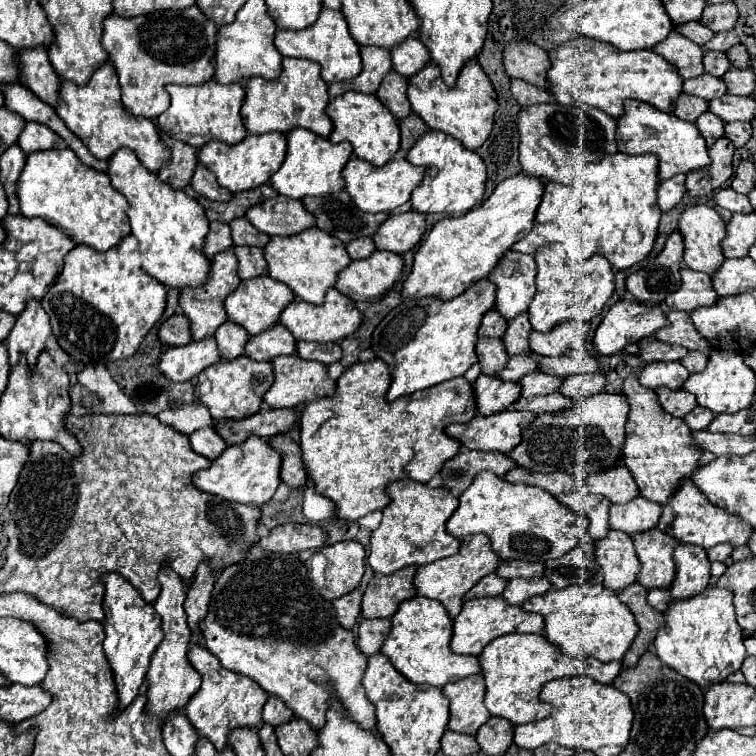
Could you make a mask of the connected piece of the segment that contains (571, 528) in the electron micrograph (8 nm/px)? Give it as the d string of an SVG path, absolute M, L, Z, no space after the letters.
M493 472L477 474L477 480L459 496L459 508L447 522L447 532L455 538L483 532L489 536L493 550L507 560L547 562L561 558L581 538L577 536L577 518L553 494L525 484L511 484Z

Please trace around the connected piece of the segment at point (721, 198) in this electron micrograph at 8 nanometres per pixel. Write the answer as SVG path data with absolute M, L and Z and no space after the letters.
M721 188L715 196L713 196L715 204L729 210L729 212L741 212L741 214L751 214L753 206L749 204L749 198L743 194L733 192L731 188Z

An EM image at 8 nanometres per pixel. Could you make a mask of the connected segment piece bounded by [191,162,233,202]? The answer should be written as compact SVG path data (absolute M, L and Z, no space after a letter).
M197 162L197 168L195 168L195 174L191 178L191 186L197 194L209 198L209 200L219 200L219 202L227 202L233 194L231 192L225 192L219 188L217 180L213 178L213 174L201 164Z

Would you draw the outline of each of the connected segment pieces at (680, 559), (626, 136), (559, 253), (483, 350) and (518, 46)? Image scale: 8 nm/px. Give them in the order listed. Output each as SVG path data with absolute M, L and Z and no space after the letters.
M679 544L675 548L675 564L677 576L671 590L673 600L687 600L701 594L711 584L709 572L709 558L701 546L693 544Z
M639 100L625 102L625 114L617 120L617 146L623 154L655 154L659 158L659 180L669 180L677 174L687 174L711 164L705 138L695 124Z
M547 244L537 250L537 294L529 306L529 320L533 330L551 332L557 324L577 320L589 322L599 316L611 298L613 284L613 268L605 256L595 254L583 262L569 262L561 244Z
M479 338L477 356L479 356L481 372L489 376L497 376L497 372L505 368L505 360L509 360L501 340L493 340L493 338Z
M513 40L505 48L505 70L511 78L525 80L533 86L549 88L547 70L549 70L549 56L537 44L529 40Z

